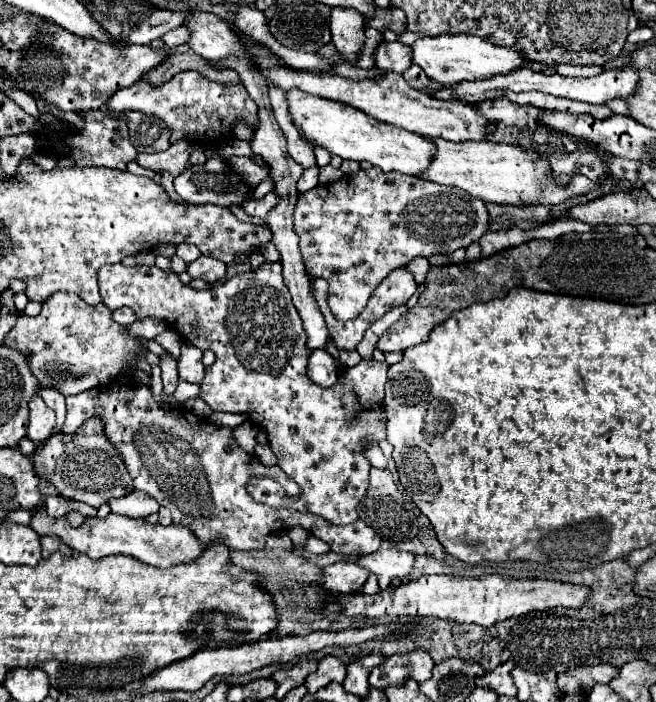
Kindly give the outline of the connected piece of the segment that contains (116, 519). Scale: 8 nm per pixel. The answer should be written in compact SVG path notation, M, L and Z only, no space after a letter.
M39 511L33 515L31 529L35 529L39 535L55 535L63 539L71 549L89 555L91 559L101 559L107 555L129 555L139 559L141 563L147 563L151 567L167 569L179 563L189 563L191 559L199 557L203 553L203 543L199 543L197 535L189 531L185 525L159 525L159 523L147 523L145 519L127 519L123 515L109 515L105 519L99 517L89 517L85 525L79 529L73 529L63 517L61 519L51 519L45 511Z

